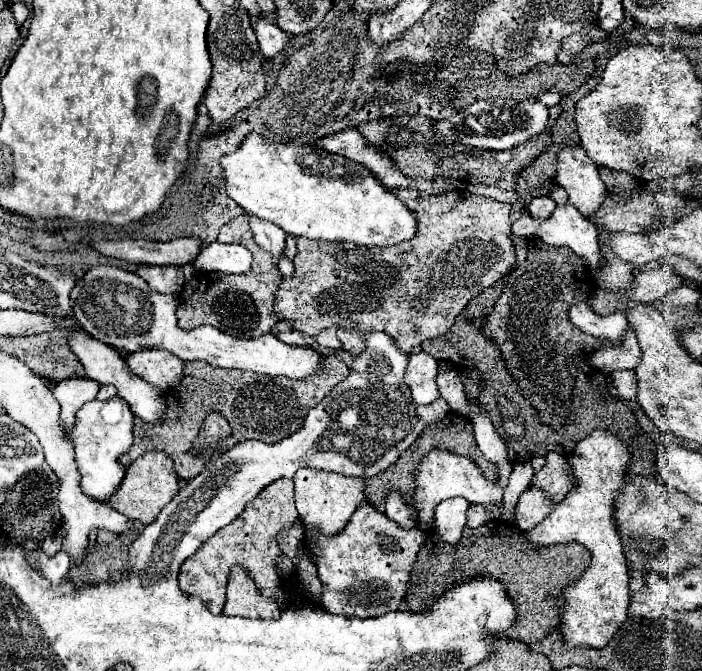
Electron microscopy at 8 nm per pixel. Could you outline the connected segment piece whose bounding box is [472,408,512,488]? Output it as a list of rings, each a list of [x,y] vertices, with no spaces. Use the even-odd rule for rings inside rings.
[[[482,408],[480,414],[472,416],[472,424],[474,424],[474,438],[478,448],[482,450],[484,458],[488,462],[494,462],[498,468],[498,480],[496,484],[500,484],[500,488],[508,486],[510,474],[512,474],[512,464],[508,460],[508,452],[506,452],[506,442],[500,438],[500,434],[494,430],[488,412]]]

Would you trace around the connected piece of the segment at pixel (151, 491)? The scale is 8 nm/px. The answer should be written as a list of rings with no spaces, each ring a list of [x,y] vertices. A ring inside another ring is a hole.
[[[144,452],[128,466],[122,484],[112,494],[109,503],[112,508],[140,520],[146,526],[176,496],[176,492],[178,492],[178,476],[172,466],[172,460],[164,452]]]

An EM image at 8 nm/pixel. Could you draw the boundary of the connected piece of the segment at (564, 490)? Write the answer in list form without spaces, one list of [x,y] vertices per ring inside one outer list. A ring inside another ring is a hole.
[[[550,452],[546,456],[546,466],[540,472],[536,472],[532,478],[534,484],[538,484],[540,488],[544,488],[552,494],[554,502],[562,502],[564,496],[572,490],[572,484],[568,480],[564,464],[566,464],[566,458],[562,458],[556,452]]]

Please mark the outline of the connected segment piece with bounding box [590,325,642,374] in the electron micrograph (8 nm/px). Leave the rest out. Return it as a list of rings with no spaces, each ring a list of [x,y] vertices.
[[[629,325],[624,342],[617,347],[602,347],[594,352],[590,358],[590,366],[602,370],[605,374],[616,370],[633,370],[640,362],[641,357],[641,348],[636,334]]]

